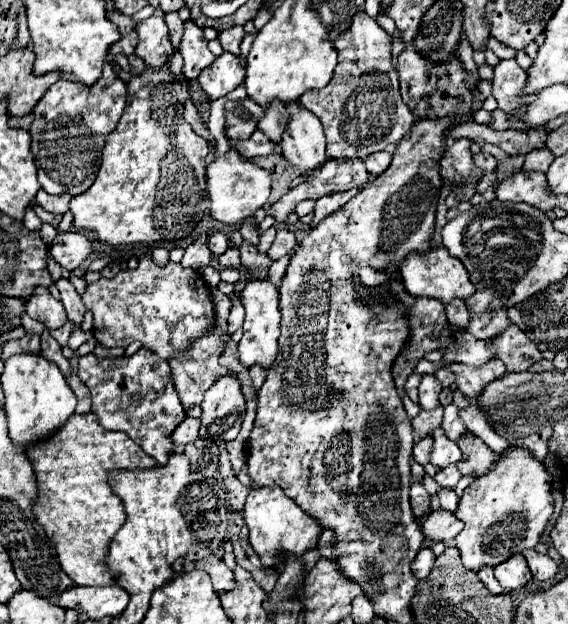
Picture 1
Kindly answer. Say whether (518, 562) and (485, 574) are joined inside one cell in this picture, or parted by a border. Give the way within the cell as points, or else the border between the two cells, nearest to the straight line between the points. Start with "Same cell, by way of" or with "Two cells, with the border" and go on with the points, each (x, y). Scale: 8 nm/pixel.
Two cells, with the border (494, 567), (496, 580), (498, 580), (500, 586), (504, 588), (505, 593)

